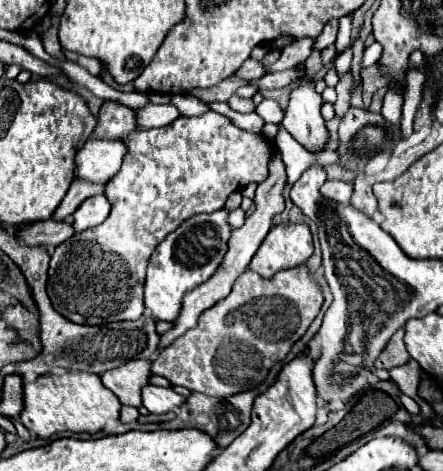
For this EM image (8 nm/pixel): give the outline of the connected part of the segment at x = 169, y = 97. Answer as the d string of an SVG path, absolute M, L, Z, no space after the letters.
M149 94L147 98L153 104L173 104L185 116L197 116L203 110L209 110L203 100L197 100L197 98L189 96L189 94L183 94L183 96L181 94Z

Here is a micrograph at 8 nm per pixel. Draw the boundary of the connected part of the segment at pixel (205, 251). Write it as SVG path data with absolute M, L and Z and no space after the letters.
M221 208L217 212L211 214L197 214L193 218L187 220L187 224L181 224L175 232L171 232L151 254L149 264L147 264L147 276L145 276L145 284L143 284L143 302L145 308L149 310L149 314L155 320L165 320L165 322L173 322L177 318L177 312L181 310L181 296L189 290L195 288L197 284L203 284L215 270L217 264L221 264L221 256L225 256L225 248L227 248L227 240L231 236L231 226L227 224L227 214L229 210Z

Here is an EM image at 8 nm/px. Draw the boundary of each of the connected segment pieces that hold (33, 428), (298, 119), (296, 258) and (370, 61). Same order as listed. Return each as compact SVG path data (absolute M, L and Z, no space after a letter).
M65 372L39 376L35 382L25 382L25 406L19 422L39 438L49 438L57 432L99 432L107 420L119 418L119 398L103 386L101 376L89 372Z
M305 82L291 92L285 110L283 128L311 154L319 154L329 142L329 130L321 116L323 98L315 92L313 82Z
M307 224L273 226L251 260L251 270L269 278L279 270L299 266L313 254L313 240Z
M377 42L369 44L363 52L363 58L361 58L361 68L367 68L367 66L373 66L381 56L381 46Z

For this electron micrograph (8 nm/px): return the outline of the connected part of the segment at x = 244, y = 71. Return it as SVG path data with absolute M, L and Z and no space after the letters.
M249 58L249 60L245 60L245 64L235 72L235 76L237 78L243 78L243 80L257 80L257 78L263 78L267 74L267 70L257 62L257 60L253 60L253 58Z

